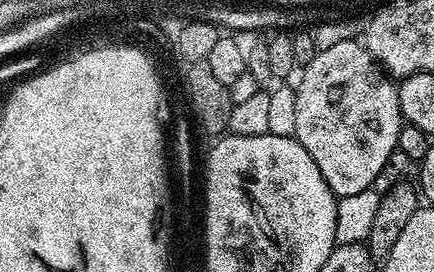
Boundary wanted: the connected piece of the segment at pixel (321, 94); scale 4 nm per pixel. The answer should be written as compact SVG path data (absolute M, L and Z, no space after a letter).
M346 37L342 41L338 41L338 45L330 45L330 49L326 49L322 53L322 61L324 59L324 84L316 83L300 100L296 103L296 131L294 130L294 138L306 149L306 153L310 153L310 157L314 157L314 165L318 165L318 169L322 173L322 177L326 181L326 185L330 185L330 189L338 197L353 195L354 193L362 193L369 190L375 184L378 173L382 173L382 169L387 165L388 159L394 154L398 148L398 137L400 136L401 127L405 126L404 119L400 116L400 106L398 105L398 93L396 92L397 84L382 70L379 63L372 58L372 55L364 47L363 42L352 40L352 37Z

